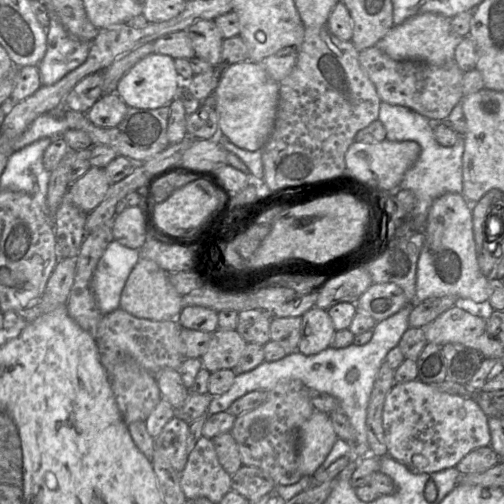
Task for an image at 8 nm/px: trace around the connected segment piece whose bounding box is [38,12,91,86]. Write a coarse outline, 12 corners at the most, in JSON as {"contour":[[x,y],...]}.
{"contour":[[49,12],[47,50],[38,65],[43,86],[85,63],[91,45]]}

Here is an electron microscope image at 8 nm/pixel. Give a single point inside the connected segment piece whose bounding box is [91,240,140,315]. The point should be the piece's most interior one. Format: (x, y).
(114, 267)

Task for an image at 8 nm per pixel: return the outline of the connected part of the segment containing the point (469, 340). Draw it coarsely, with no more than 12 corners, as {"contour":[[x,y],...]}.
{"contour":[[453,306],[422,328],[428,343],[477,349],[486,319]]}

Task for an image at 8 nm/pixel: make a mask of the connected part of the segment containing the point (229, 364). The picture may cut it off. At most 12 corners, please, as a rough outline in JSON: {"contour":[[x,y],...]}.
{"contour":[[217,329],[200,358],[210,373],[234,369],[247,342]]}

